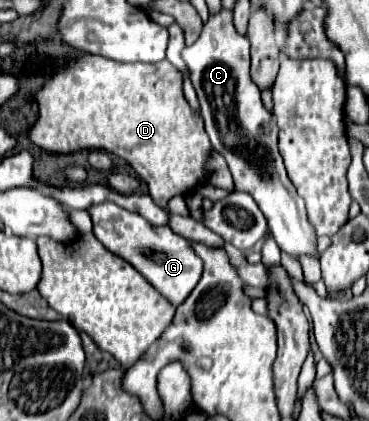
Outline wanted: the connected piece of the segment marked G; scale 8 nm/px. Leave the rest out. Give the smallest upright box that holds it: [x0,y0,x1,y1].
[89,202,203,306]

